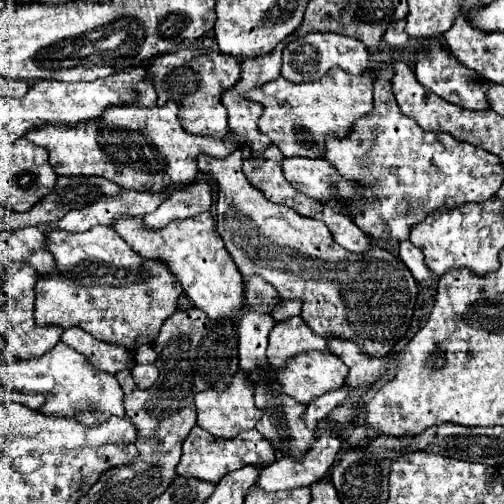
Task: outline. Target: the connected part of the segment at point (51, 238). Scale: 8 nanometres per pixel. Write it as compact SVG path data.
M92 227L84 233L54 229L52 233L46 233L46 245L56 259L56 273L40 277L36 283L34 319L38 325L60 325L64 329L80 327L92 337L122 345L128 351L156 341L162 323L176 311L176 297L182 293L180 281L164 261L140 257L112 227Z

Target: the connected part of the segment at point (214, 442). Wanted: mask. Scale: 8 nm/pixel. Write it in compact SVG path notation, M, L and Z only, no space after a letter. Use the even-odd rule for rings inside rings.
M198 425L192 427L190 435L184 439L184 447L182 447L182 459L176 467L176 475L180 477L194 477L206 483L218 483L228 471L246 467L246 465L254 465L254 467L266 467L274 461L274 447L268 445L268 441L264 441L264 437L260 437L260 433L256 429L244 431L232 439L220 439L214 437L212 433L200 429Z

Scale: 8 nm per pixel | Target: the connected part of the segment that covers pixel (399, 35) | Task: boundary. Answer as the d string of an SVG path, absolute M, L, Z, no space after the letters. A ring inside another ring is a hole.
M398 21L396 25L392 25L392 29L388 29L388 33L384 35L384 41L390 45L390 47L396 47L396 49L402 49L406 43L408 43L408 35L404 31L404 25L406 21Z

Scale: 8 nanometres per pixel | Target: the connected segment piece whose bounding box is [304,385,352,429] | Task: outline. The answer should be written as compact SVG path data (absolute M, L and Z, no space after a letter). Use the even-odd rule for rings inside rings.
M344 385L344 387L340 387L340 389L334 389L334 391L330 391L330 393L324 393L324 395L316 397L316 399L308 405L308 409L306 409L306 413L304 413L304 421L306 421L308 429L316 429L316 421L324 419L332 409L336 409L342 401L346 401L346 399L350 397L350 391L352 391L352 387Z

